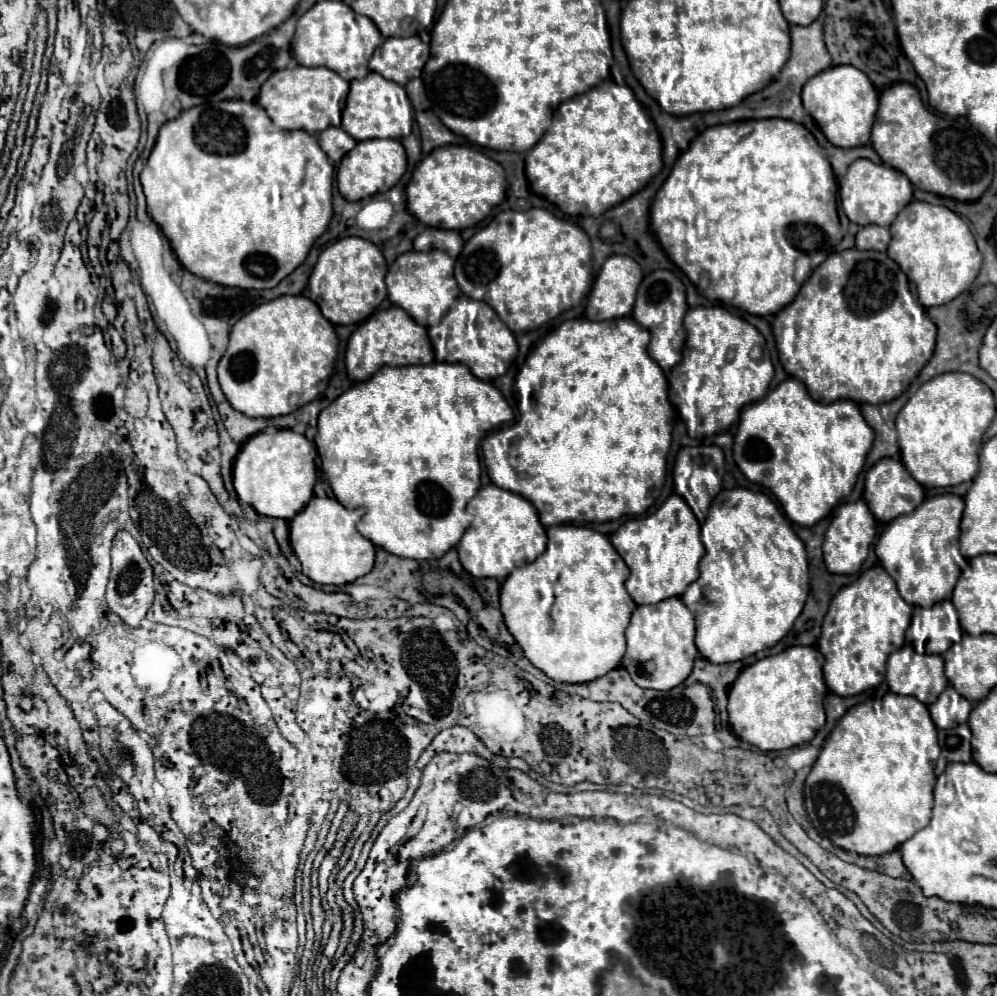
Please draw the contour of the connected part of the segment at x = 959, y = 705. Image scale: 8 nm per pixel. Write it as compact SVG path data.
M948 685L938 697L938 701L932 703L928 709L938 729L952 729L960 723L966 723L972 711L972 703L964 699L958 691L954 691L952 685Z

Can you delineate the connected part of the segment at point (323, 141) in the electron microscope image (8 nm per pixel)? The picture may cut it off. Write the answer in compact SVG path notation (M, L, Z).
M328 127L326 131L320 133L318 143L320 143L322 151L334 163L338 163L346 155L346 151L350 151L356 145L356 141L350 135L346 135L346 131L342 127Z

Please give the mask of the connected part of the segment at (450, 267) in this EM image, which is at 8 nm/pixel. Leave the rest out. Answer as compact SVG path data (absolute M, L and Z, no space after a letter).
M408 251L402 253L390 267L386 275L386 285L388 285L388 297L394 305L402 307L404 311L410 313L410 317L424 325L424 327L434 327L442 321L450 305L456 301L460 295L458 283L454 279L454 261L444 253L444 251Z

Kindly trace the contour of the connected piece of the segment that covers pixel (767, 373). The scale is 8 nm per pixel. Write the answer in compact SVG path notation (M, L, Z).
M692 307L684 317L684 325L688 329L684 359L672 369L670 401L686 421L690 437L712 437L738 423L746 403L768 393L774 367L766 339L762 343L762 335L750 323L724 307Z

